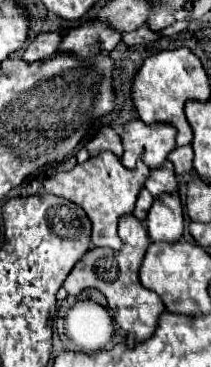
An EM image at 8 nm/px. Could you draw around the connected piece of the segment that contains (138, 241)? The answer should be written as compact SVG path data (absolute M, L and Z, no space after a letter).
M124 214L118 220L118 236L122 240L120 250L112 250L112 248L92 248L92 250L88 250L76 262L76 266L70 270L68 278L64 280L64 288L72 296L80 294L86 288L100 290L106 296L110 310L114 312L116 324L124 332L134 332L136 342L144 342L156 330L156 324L158 324L156 318L166 310L162 298L158 294L146 290L138 280L138 268L142 264L146 248L150 246L150 238L148 238L148 232L142 226L142 222L138 218L134 218L132 214Z

